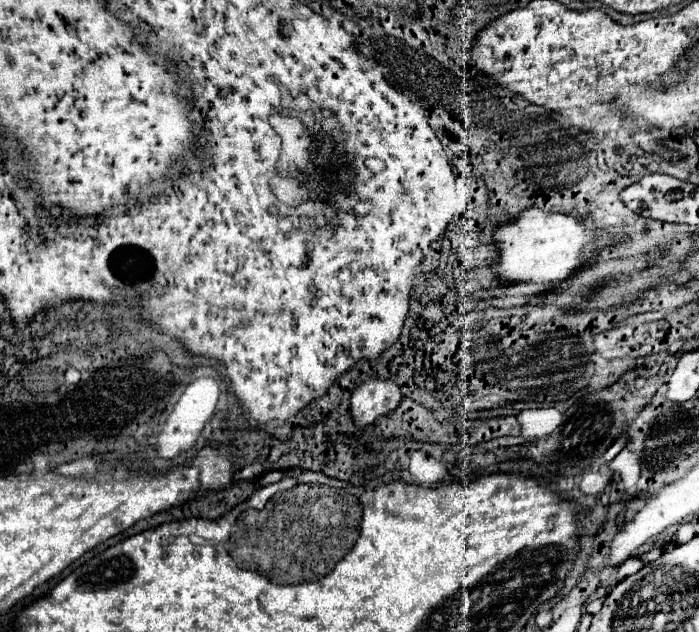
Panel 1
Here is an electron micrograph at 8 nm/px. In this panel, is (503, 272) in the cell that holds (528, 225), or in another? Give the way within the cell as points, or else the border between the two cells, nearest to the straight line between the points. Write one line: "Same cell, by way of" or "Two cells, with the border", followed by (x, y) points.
Same cell, by way of (517, 249)

